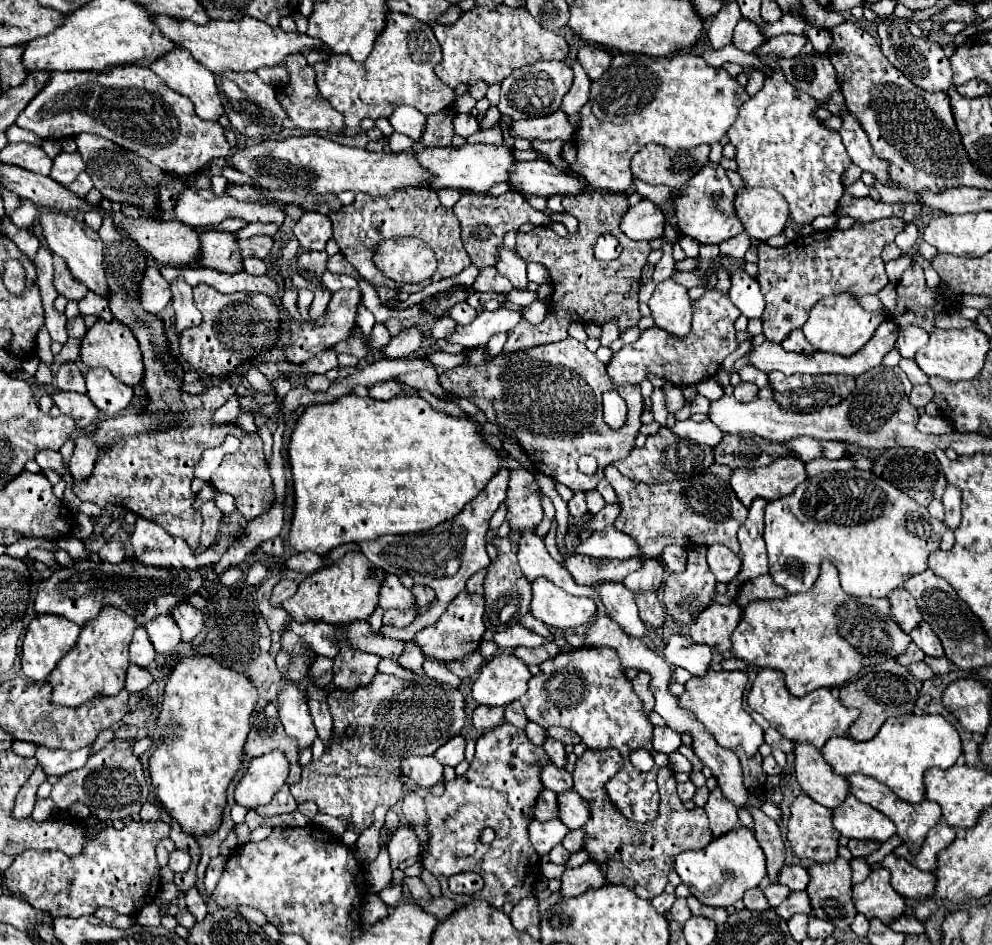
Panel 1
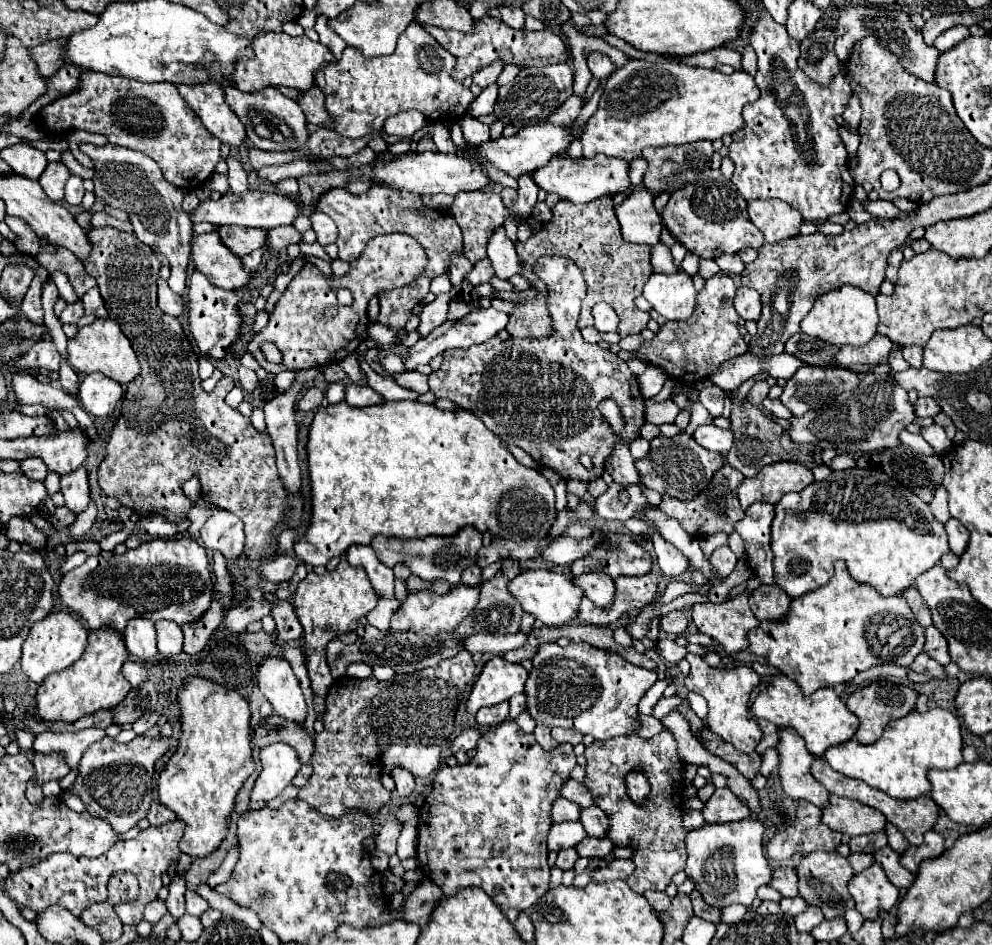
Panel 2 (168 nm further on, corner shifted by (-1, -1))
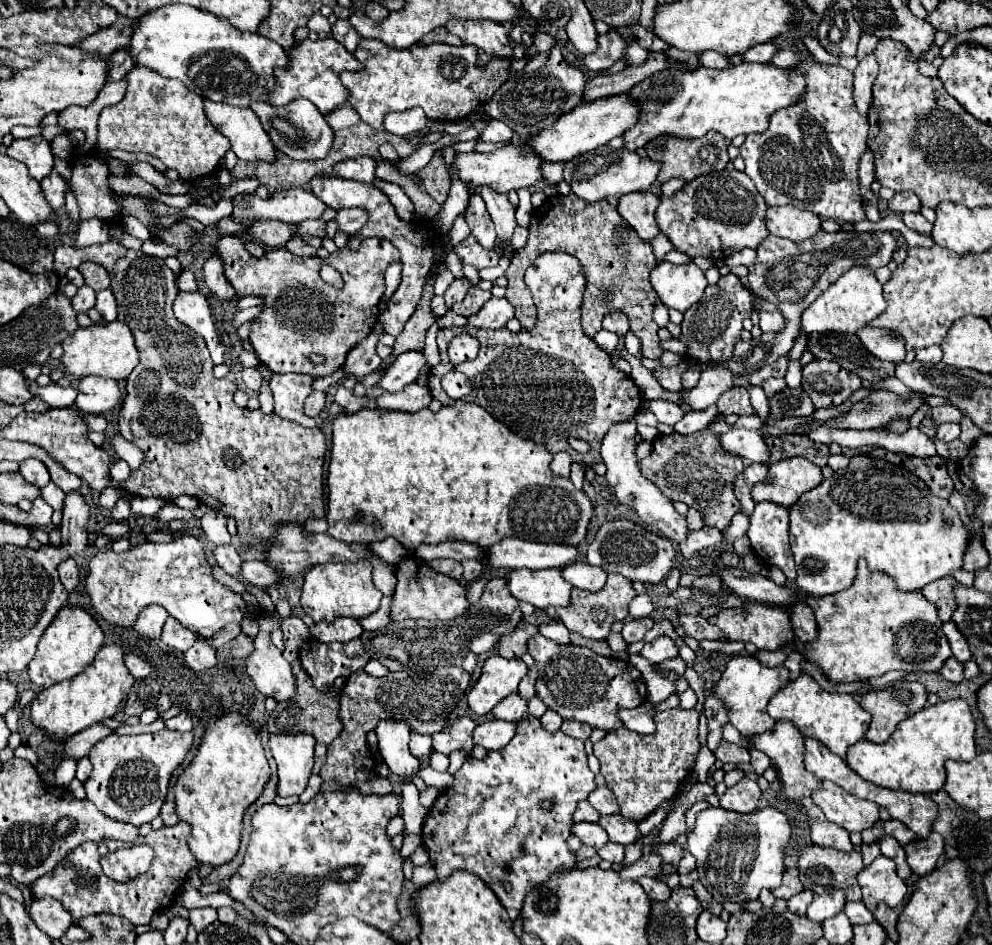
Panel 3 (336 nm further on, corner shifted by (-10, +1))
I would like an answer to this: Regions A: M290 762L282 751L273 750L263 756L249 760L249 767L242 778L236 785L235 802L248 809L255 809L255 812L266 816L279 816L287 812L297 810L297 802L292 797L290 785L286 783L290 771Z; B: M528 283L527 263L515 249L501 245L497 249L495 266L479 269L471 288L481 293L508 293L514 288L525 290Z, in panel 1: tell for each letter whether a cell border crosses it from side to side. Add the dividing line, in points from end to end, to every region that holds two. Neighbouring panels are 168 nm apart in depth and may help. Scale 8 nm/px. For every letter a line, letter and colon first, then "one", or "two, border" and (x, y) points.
A: two, border (285, 782), (267, 803), (260, 804), (255, 809)
B: two, border (495, 266), (496, 270), (514, 287)

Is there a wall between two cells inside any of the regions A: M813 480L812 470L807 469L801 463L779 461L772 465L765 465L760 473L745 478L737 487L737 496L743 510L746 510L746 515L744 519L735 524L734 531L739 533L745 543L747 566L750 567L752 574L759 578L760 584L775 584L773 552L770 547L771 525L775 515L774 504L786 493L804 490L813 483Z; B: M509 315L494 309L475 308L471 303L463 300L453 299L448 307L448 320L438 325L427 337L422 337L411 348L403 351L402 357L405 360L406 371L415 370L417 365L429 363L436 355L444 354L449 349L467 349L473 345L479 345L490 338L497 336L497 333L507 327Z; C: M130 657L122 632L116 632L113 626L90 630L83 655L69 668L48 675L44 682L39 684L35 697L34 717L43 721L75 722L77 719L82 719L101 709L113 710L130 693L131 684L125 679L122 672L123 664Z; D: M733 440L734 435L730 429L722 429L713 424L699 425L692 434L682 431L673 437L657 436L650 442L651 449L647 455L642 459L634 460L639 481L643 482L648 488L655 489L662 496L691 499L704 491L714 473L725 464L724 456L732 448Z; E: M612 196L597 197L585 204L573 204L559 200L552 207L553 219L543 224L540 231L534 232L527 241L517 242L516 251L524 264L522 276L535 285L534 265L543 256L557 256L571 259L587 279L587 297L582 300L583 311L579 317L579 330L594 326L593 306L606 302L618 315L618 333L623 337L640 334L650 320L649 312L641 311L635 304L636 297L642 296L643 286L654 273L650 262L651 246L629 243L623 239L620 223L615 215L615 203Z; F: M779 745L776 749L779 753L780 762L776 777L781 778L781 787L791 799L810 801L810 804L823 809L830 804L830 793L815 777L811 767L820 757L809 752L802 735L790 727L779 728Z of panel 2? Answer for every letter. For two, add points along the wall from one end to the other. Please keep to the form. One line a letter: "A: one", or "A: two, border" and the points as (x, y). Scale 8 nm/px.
A: two, border (773, 504), (765, 500), (758, 500), (745, 509)
B: two, border (474, 307), (461, 318), (448, 320)
C: one
D: two, border (692, 434), (692, 437), (704, 448), (724, 455)
E: one
F: one

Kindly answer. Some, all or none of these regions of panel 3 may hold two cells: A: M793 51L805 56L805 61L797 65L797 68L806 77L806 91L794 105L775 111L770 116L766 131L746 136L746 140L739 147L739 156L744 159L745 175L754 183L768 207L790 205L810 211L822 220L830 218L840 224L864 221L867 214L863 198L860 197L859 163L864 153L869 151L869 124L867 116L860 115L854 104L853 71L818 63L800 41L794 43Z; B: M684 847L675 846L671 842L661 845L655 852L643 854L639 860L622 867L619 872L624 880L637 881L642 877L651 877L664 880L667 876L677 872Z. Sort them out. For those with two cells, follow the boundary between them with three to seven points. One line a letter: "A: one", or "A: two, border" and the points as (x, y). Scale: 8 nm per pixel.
A: one
B: two, border (657, 852), (662, 858), (661, 872), (657, 877)

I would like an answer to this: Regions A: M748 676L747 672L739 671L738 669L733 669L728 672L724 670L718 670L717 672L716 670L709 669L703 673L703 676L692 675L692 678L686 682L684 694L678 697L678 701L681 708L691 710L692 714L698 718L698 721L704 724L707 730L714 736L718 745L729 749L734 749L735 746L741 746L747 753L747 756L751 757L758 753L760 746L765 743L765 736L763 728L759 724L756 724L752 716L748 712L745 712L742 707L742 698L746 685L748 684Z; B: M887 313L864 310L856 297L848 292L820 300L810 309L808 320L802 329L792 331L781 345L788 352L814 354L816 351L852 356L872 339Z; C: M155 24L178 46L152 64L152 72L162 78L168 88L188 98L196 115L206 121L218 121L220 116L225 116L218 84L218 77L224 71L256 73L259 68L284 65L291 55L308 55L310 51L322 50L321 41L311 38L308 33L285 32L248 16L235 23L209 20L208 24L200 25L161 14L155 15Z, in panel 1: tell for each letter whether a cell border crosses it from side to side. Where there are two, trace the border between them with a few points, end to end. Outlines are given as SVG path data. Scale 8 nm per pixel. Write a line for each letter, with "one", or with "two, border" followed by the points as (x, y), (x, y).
A: one
B: two, border (802, 329), (805, 338), (817, 350)
C: two, border (178, 46), (183, 47), (196, 60), (218, 76)

